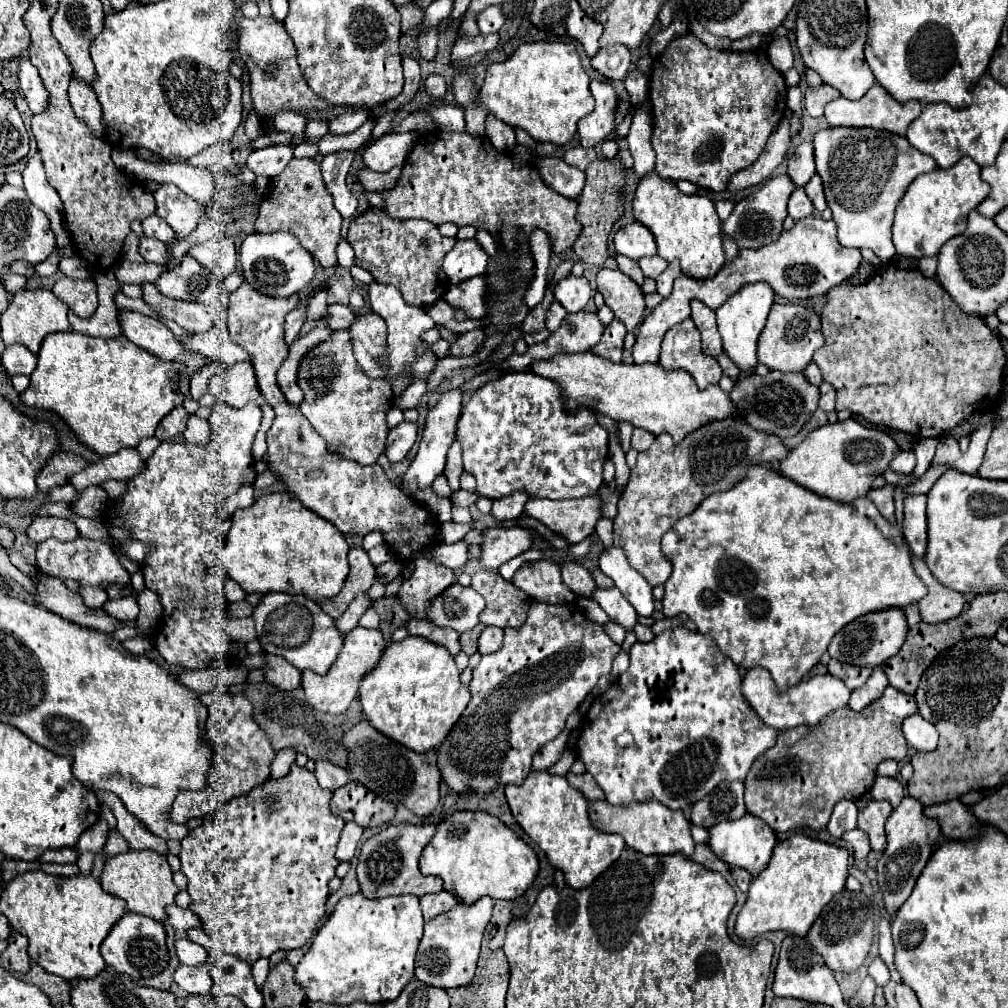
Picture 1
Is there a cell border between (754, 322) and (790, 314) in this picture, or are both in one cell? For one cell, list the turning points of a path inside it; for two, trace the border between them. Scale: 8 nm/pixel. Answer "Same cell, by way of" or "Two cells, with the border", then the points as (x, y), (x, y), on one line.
Two cells, with the border (759, 364), (757, 342), (762, 329), (766, 326), (770, 309), (774, 303)

